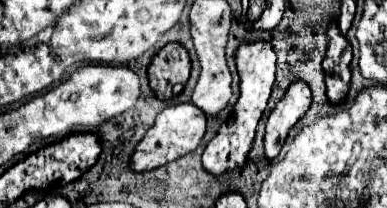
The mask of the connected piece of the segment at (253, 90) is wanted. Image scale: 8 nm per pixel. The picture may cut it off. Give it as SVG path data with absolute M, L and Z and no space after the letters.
M262 41L244 43L236 51L236 65L238 65L238 75L240 75L238 103L234 105L234 111L228 117L228 121L220 127L218 135L206 145L202 153L202 167L214 177L246 167L246 159L248 159L248 153L252 149L252 141L256 135L256 125L268 105L268 97L274 85L276 53L272 51L270 43L262 43Z

